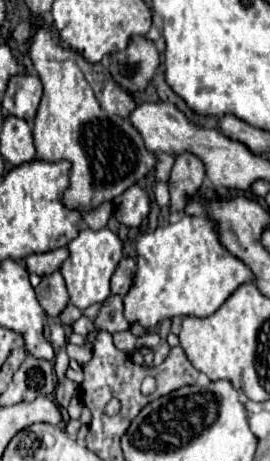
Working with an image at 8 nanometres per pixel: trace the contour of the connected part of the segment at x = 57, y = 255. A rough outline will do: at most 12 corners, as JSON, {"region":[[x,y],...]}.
{"region":[[68,248],[26,258],[30,274],[42,278],[60,270]]}

